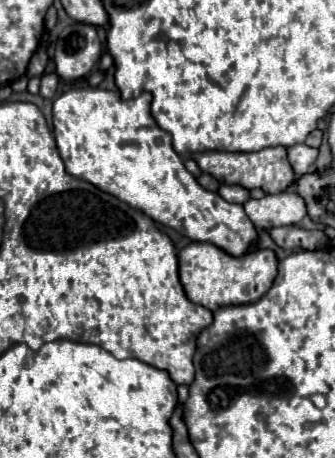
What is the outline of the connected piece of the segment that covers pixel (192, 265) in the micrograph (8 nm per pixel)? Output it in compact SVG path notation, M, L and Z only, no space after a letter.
M191 243L179 253L179 279L193 303L217 311L225 305L245 305L261 299L277 275L277 265L279 259L271 249L253 247L237 259L213 243Z

